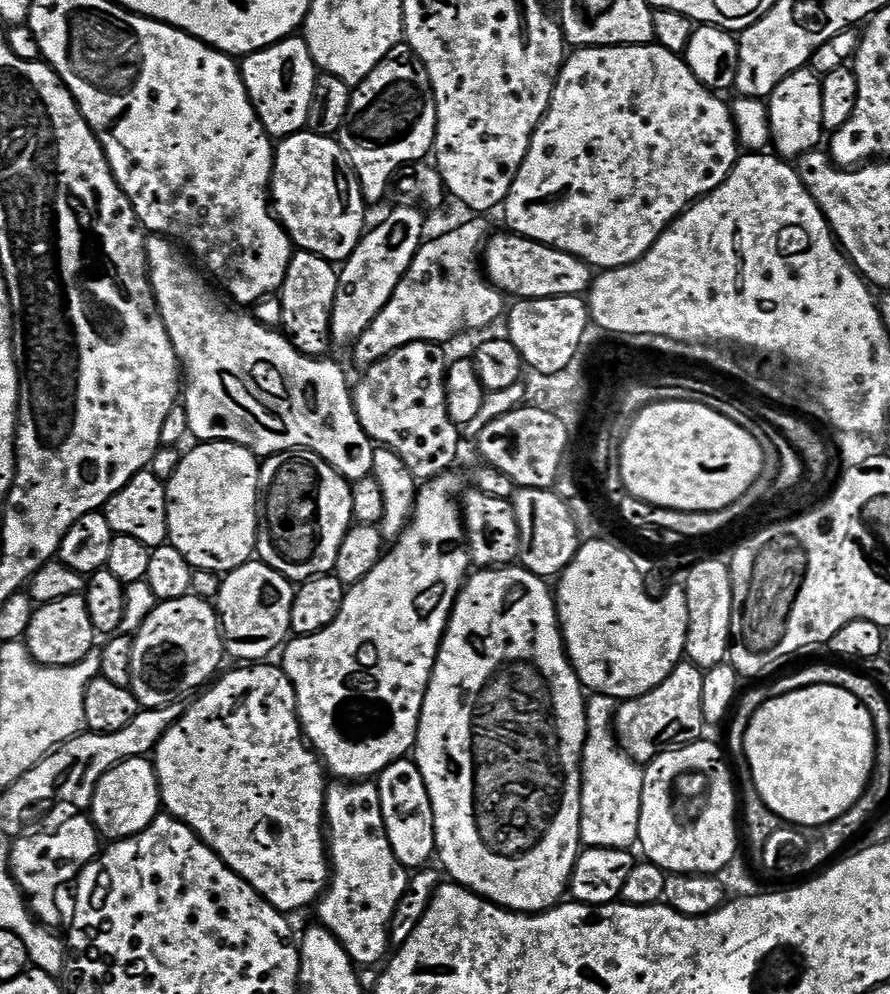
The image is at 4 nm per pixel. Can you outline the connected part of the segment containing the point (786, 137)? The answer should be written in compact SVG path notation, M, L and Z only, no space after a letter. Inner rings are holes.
M811 67L794 70L767 97L768 131L770 144L775 155L789 161L795 161L807 152L817 151L826 136L822 122L822 86L821 77L812 71ZM820 139L821 144L820 144ZM776 147L776 148L775 148Z

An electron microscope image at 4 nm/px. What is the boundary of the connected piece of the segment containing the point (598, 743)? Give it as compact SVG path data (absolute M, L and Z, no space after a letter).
M595 694L587 697L588 729L586 742L582 750L580 763L580 781L582 782L582 818L580 819L581 845L590 848L631 849L639 841L638 818L642 814L642 786L644 785L644 768L626 755L616 740L613 728L618 702L609 696Z

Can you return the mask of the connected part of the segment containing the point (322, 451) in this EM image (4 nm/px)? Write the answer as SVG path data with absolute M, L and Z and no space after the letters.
M152 234L147 237L146 247L152 293L156 296L160 317L182 365L182 406L188 415L189 433L193 437L196 435L195 439L200 442L234 442L250 449L257 458L305 448L334 466L334 470L349 482L371 476L377 445L366 434L366 430L362 430L350 380L348 384L347 374L332 358L302 354L288 341L283 331L260 324L247 311L220 304L219 298L208 289L209 281L203 275L200 277L175 252L177 249L173 241Z

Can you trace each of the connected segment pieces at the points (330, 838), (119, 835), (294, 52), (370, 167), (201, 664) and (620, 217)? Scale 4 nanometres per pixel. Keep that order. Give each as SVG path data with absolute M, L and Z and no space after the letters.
M333 779L324 790L324 823L330 879L318 901L319 923L342 942L353 964L376 964L389 955L390 918L406 894L410 875L391 849L376 783Z
M139 756L124 760L102 774L92 795L90 816L101 837L115 842L144 830L160 814L161 806L156 765L148 756Z
M303 35L287 36L274 46L243 57L240 73L250 94L250 102L269 136L283 138L307 129L310 98L314 98L318 69L310 58Z
M402 42L386 54L386 58L361 84L352 88L350 110L338 133L340 144L355 168L357 176L369 189L380 188L403 164L419 165L433 155L436 147L436 99L426 66L416 57L407 42Z
M187 594L177 600L161 600L134 633L130 687L141 709L161 708L177 703L187 692L203 689L221 671L223 660L220 614L207 599Z
M639 44L638 46L602 46L601 48L578 48L567 53L564 67L560 69L556 79L556 89L550 98L548 115L538 126L534 138L530 142L530 150L514 178L514 186L510 186L510 194L504 199L502 213L509 229L518 236L525 236L534 242L542 242L551 248L562 250L566 254L574 254L574 258L582 258L593 269L607 270L621 268L642 259L654 246L654 242L666 229L677 220L691 204L708 196L726 182L732 173L732 167L742 155L740 142L736 138L736 127L732 121L732 109L723 104L721 97L712 92L690 70L679 52L666 50L659 44Z

